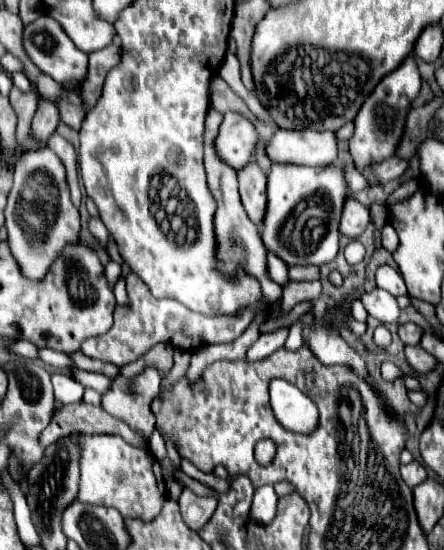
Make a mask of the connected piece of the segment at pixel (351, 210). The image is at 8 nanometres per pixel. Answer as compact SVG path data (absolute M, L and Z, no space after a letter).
M349 197L345 203L343 217L341 217L341 235L357 239L367 229L369 223L371 223L369 209L363 207L357 199Z

